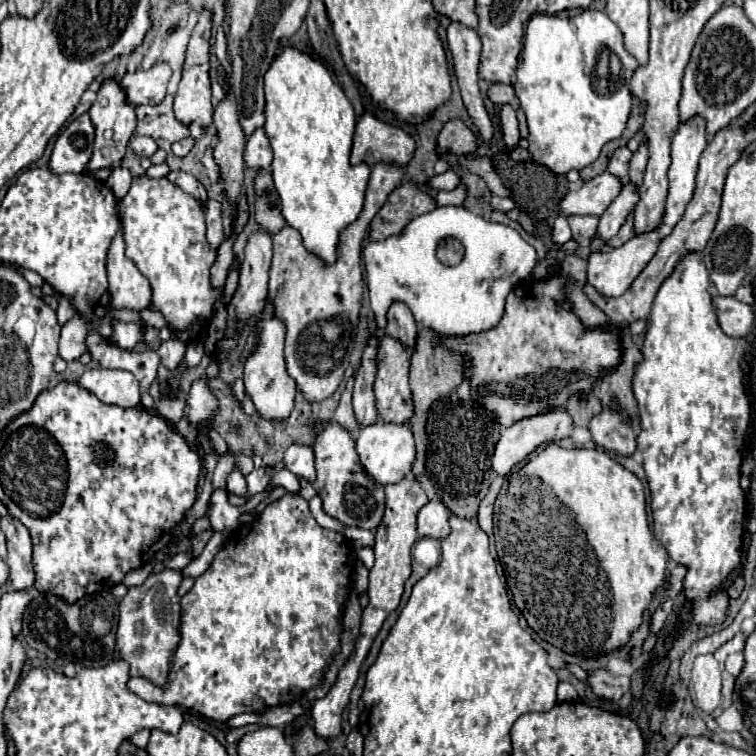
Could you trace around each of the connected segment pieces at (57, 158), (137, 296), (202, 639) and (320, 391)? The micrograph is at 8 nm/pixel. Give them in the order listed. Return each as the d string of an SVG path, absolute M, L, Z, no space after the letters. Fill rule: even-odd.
M88 113L76 117L56 139L50 157L50 169L54 173L82 173L94 143L94 123Z
M122 231L114 237L108 259L108 291L110 291L110 305L114 309L134 309L142 311L150 305L152 289L148 279L136 269L136 265L124 255L124 237Z
M284 495L284 497L268 503L266 509L252 523L242 525L242 527L238 527L236 533L232 533L232 537L226 541L222 551L214 557L208 571L204 575L200 575L194 581L192 591L182 597L182 601L180 601L182 615L180 615L180 627L178 627L180 641L178 641L178 647L174 651L174 661L172 661L172 667L170 667L170 673L168 673L168 685L158 687L154 683L150 683L150 679L132 677L128 681L128 689L148 703L180 705L184 709L192 709L192 711L196 711L196 713L200 713L208 719L214 719L214 721L228 721L230 717L240 715L240 713L260 713L268 707L290 703L298 693L304 693L304 691L320 685L326 665L332 661L332 655L336 655L340 651L338 635L342 631L340 623L342 623L344 603L346 603L348 593L350 593L352 567L354 567L354 559L352 559L350 547L346 543L346 537L342 533L328 531L328 529L320 527L316 523L316 519L312 517L306 499L302 499L298 495Z
M378 161L372 167L364 209L358 221L342 231L338 247L340 257L334 265L324 267L316 255L308 253L302 245L300 233L292 227L284 227L272 237L274 257L270 267L268 297L274 305L274 315L278 315L278 319L286 325L284 357L288 375L296 381L296 389L312 403L332 397L344 381L346 367L350 367L350 351L354 349L352 343L356 343L364 299L360 267L362 237L372 217L386 203L390 191L402 183L406 169L406 165L392 165L386 161Z

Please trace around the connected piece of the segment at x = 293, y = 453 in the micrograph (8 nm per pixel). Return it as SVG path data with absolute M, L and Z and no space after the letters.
M292 445L284 453L284 465L288 471L292 471L296 477L304 477L310 483L316 479L316 469L314 469L314 453L312 447L302 447L302 445Z

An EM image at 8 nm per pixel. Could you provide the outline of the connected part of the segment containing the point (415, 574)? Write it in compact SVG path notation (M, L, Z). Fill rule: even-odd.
M420 537L416 541L416 547L414 547L412 575L406 581L406 591L402 595L402 603L408 601L414 583L420 581L430 569L434 569L438 565L438 561L440 561L440 541L438 539L430 539L430 537Z

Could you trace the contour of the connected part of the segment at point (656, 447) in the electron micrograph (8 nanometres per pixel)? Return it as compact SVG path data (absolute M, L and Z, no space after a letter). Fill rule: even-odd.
M698 253L686 255L660 287L648 319L642 347L644 359L636 365L632 391L640 413L638 451L644 457L644 471L650 487L654 537L666 547L670 561L686 567L684 595L692 603L692 623L698 627L716 627L728 617L724 581L740 567L746 517L740 463L750 427L750 401L740 367L746 353L746 339L734 339L722 333L708 293L708 271L698 259Z

